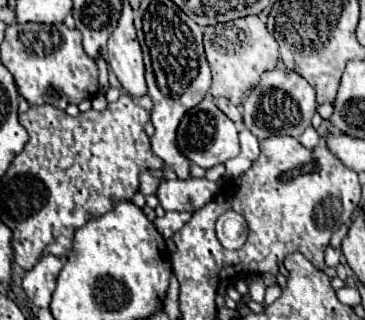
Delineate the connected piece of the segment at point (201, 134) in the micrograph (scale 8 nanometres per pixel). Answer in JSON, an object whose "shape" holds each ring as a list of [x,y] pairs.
{"shape":[[[210,96],[184,114],[184,118],[178,126],[178,146],[192,164],[198,164],[206,170],[216,164],[224,164],[226,160],[238,156],[238,152],[240,152],[238,130],[236,130],[234,122],[214,104],[214,100]]]}

